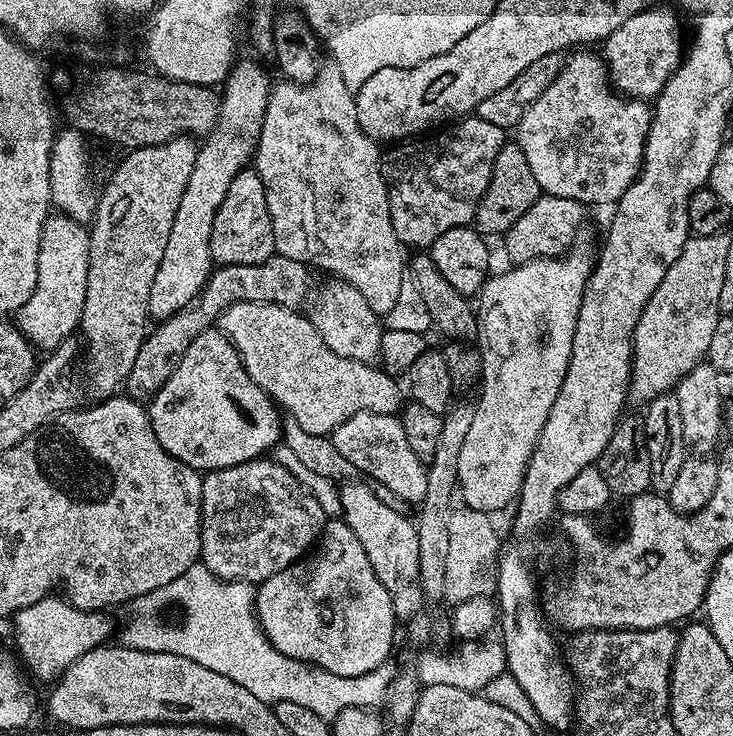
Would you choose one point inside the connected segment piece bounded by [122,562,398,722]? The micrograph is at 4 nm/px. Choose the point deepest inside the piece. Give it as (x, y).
(221, 632)

